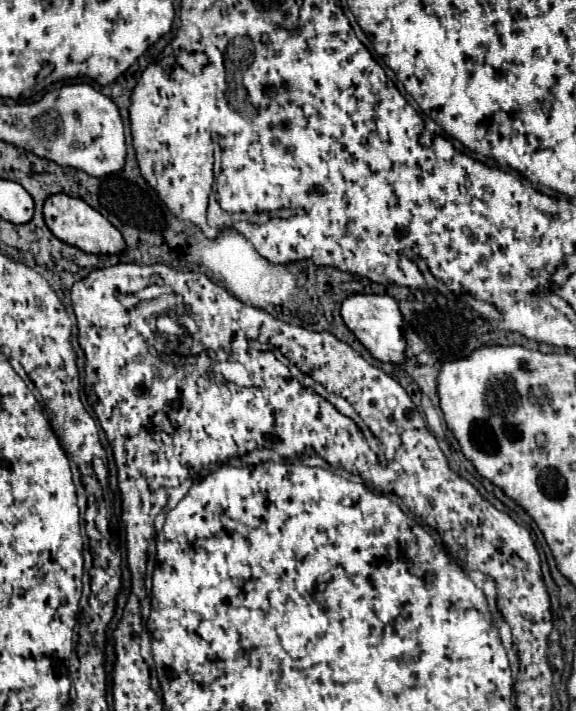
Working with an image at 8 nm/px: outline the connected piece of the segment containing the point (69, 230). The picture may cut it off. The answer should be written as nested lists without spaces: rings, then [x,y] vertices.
[[[64,193],[50,195],[44,203],[44,221],[46,221],[48,229],[60,241],[64,241],[68,245],[74,245],[74,247],[82,249],[84,253],[106,255],[106,253],[120,253],[126,247],[122,233],[106,217],[102,217],[96,209],[92,209],[90,205],[86,205],[78,197],[68,197]]]

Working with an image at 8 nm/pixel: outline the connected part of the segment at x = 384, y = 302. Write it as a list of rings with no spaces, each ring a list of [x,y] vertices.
[[[350,295],[342,303],[342,319],[356,339],[382,363],[404,363],[406,339],[402,335],[402,313],[390,295]]]

